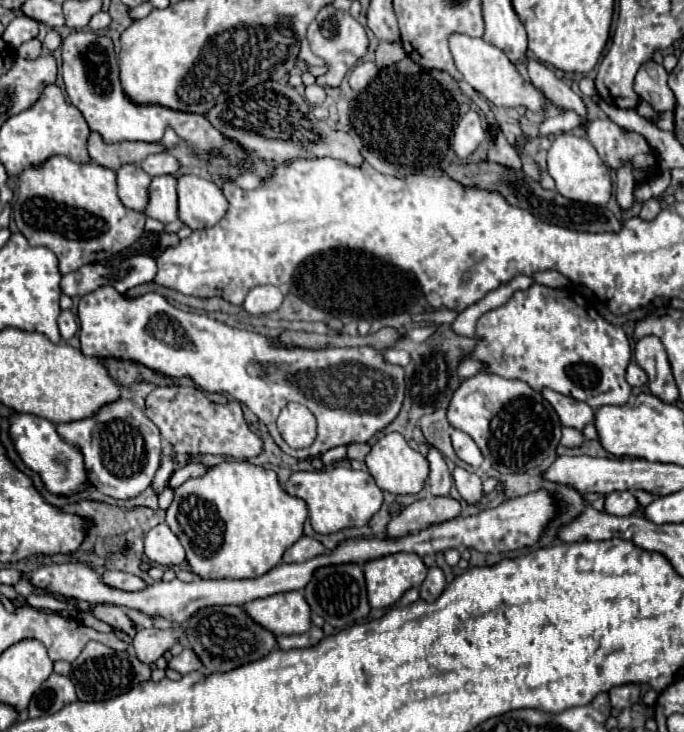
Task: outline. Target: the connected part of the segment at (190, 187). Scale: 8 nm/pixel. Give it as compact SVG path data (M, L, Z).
M182 175L178 185L178 217L190 229L212 227L226 213L226 199L220 187L196 175Z

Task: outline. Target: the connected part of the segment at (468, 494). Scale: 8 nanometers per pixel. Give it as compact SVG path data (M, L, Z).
M456 467L454 469L454 483L456 483L456 489L460 491L460 497L466 503L474 505L482 499L482 479L476 473L468 473L466 469Z

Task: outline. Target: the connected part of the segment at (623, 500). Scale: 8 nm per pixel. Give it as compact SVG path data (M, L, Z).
M614 491L606 497L606 511L610 515L624 517L624 515L632 515L638 509L640 509L640 503L632 491Z

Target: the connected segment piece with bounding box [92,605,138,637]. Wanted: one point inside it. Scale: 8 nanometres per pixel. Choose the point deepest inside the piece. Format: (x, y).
(115, 616)

